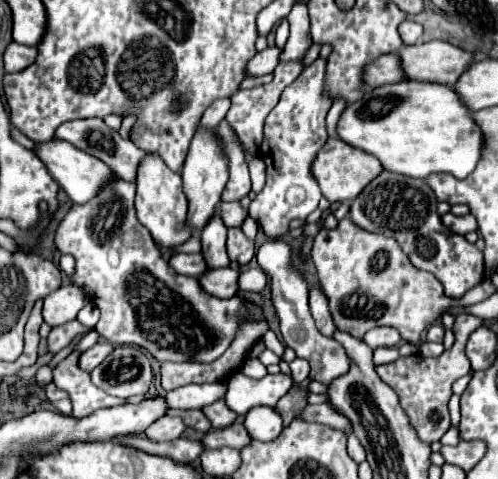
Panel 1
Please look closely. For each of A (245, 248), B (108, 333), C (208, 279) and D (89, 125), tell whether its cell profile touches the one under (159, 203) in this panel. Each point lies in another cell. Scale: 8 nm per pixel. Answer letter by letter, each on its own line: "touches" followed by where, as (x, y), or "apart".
A: apart
B: touches (139, 219)
C: apart
D: touches (137, 167)

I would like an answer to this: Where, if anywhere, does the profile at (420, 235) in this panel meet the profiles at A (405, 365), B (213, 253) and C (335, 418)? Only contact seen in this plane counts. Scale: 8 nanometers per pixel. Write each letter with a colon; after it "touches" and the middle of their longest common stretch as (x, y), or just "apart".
A: apart
B: apart
C: apart

